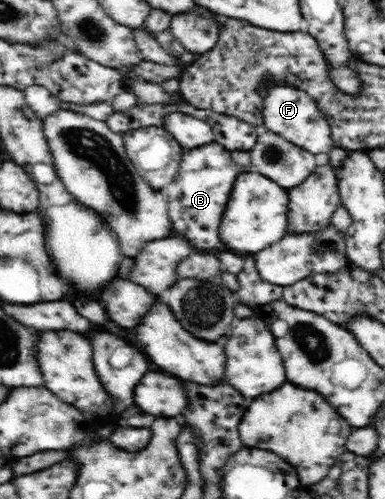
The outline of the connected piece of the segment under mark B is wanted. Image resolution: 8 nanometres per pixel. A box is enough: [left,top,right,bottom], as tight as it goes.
[166,144,238,252]

